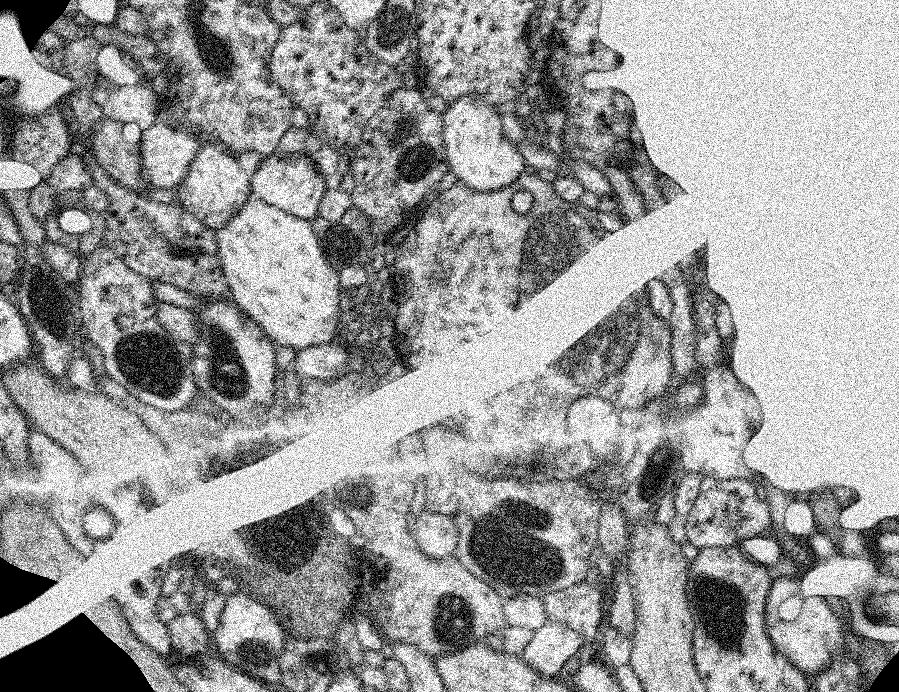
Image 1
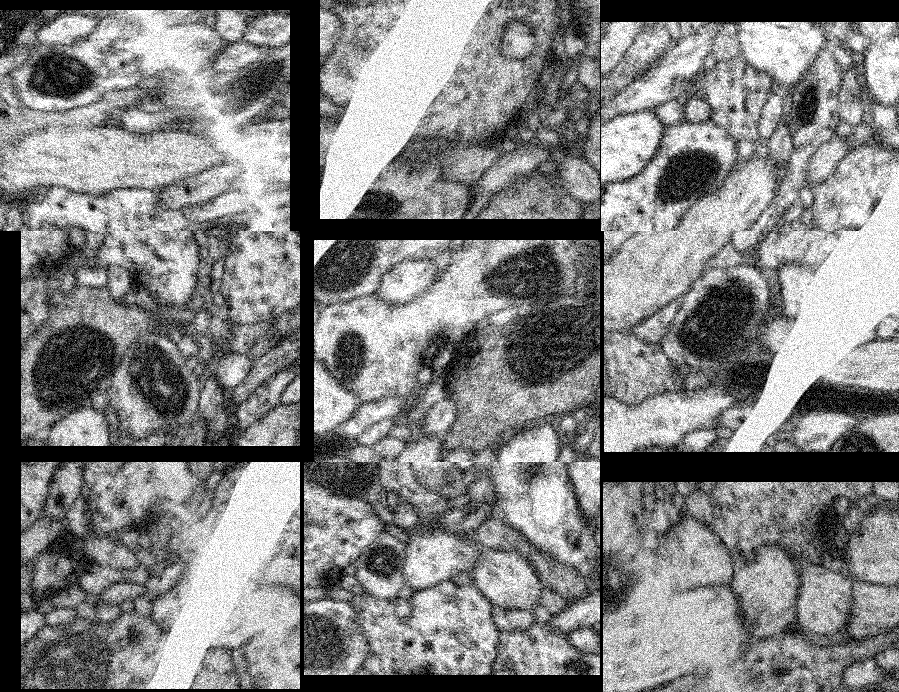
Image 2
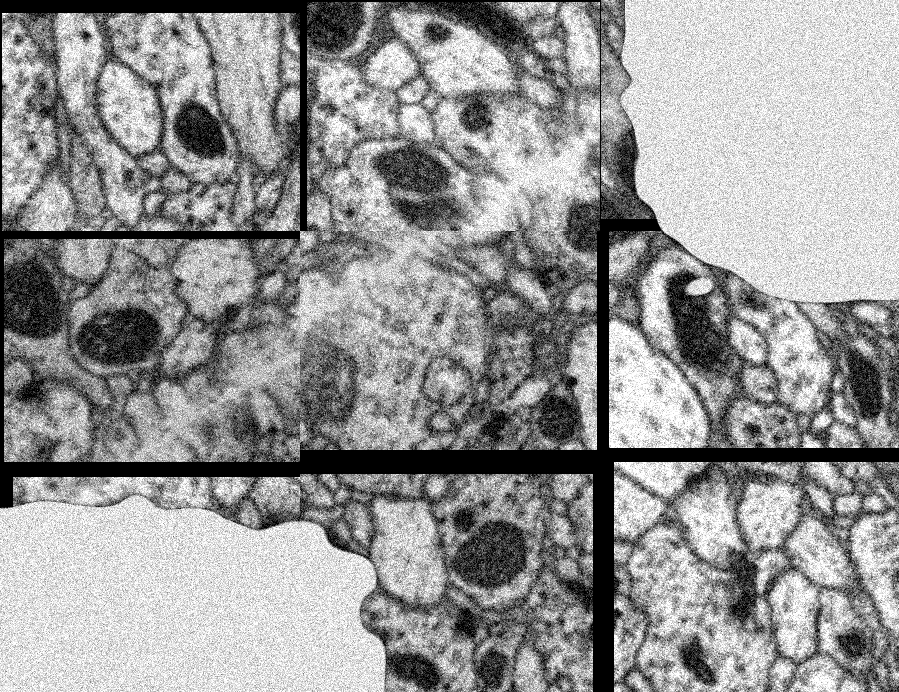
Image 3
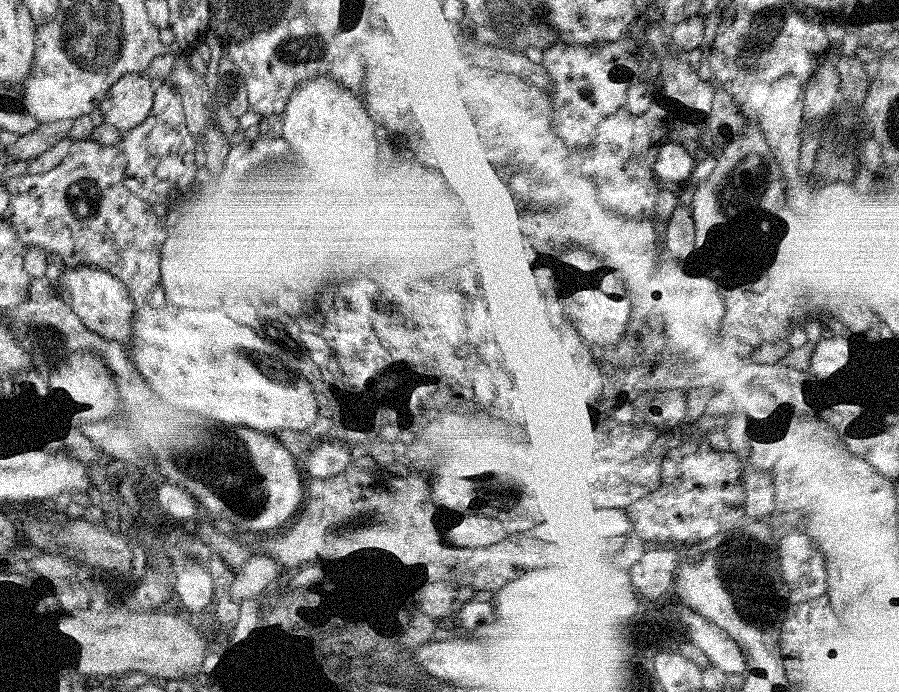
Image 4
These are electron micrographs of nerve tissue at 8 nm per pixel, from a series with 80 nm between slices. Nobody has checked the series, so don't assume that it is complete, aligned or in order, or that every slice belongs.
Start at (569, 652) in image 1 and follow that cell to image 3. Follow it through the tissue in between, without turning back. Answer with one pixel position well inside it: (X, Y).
(389, 66)

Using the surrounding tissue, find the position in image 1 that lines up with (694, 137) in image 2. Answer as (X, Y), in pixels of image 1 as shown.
(730, 568)

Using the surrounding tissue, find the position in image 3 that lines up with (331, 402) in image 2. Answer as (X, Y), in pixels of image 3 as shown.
(474, 63)

